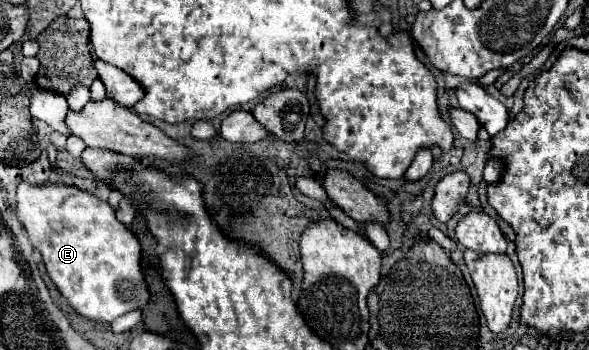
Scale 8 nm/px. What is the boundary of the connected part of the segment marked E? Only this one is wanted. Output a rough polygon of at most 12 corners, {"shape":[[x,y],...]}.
{"shape":[[18,185],[16,217],[82,317],[148,303],[140,243],[74,185]]}

